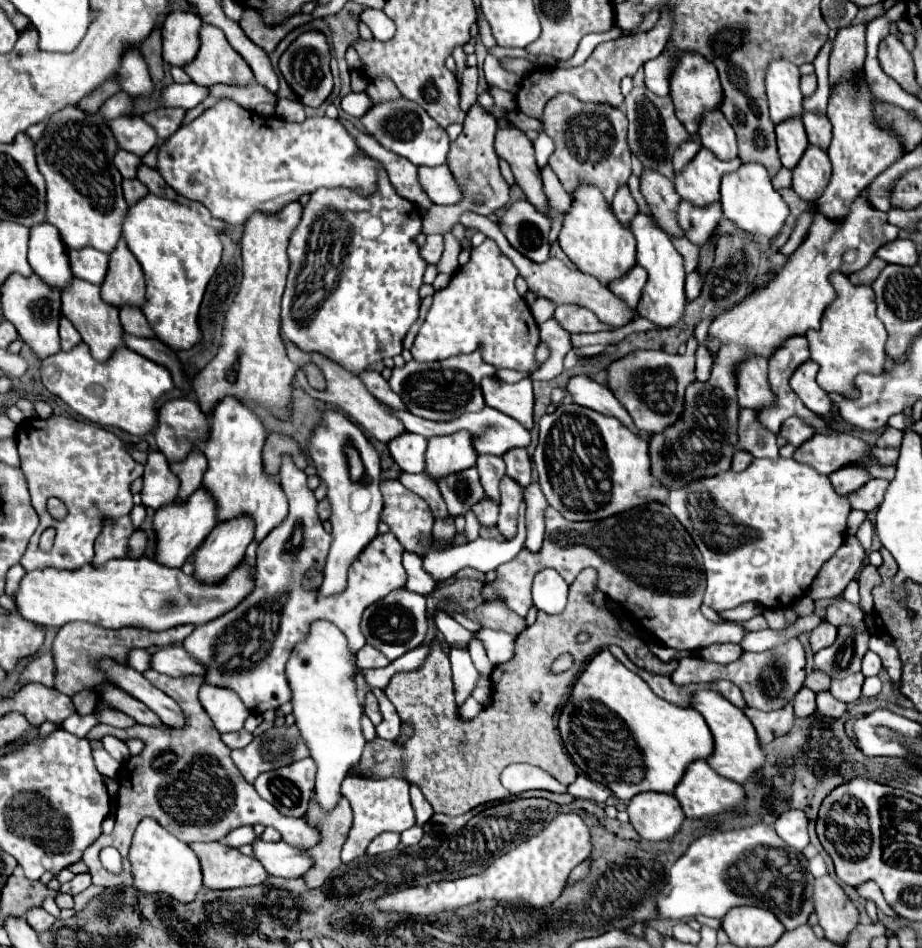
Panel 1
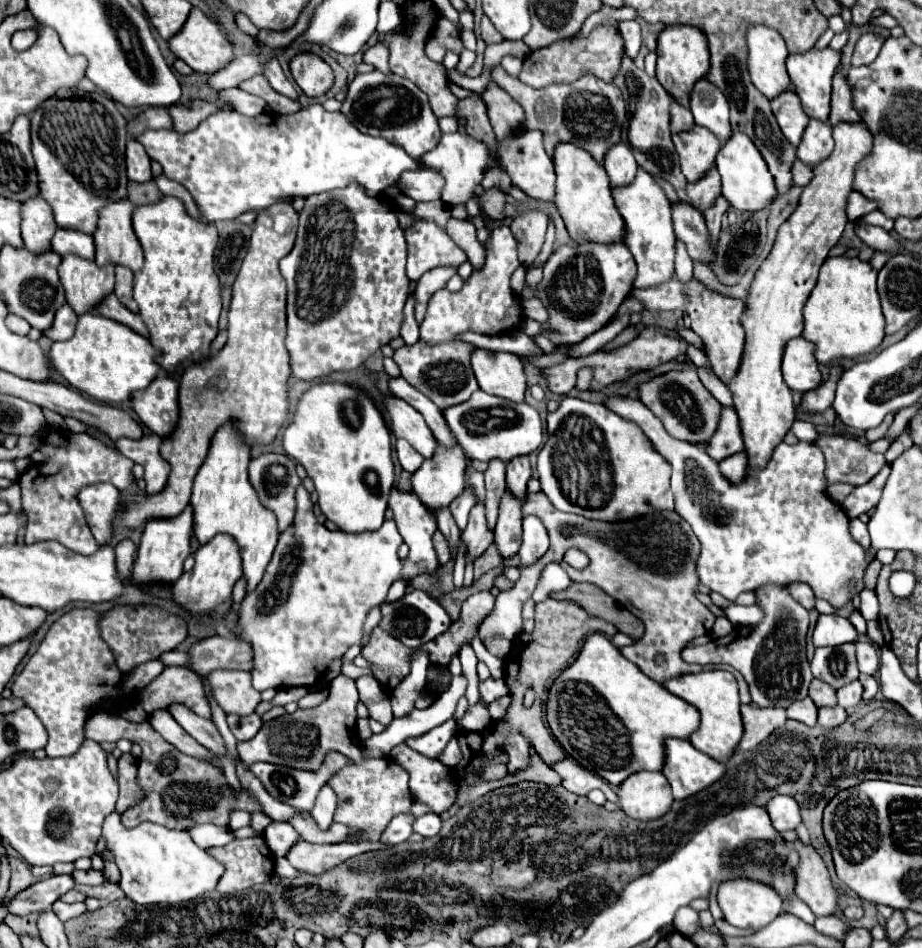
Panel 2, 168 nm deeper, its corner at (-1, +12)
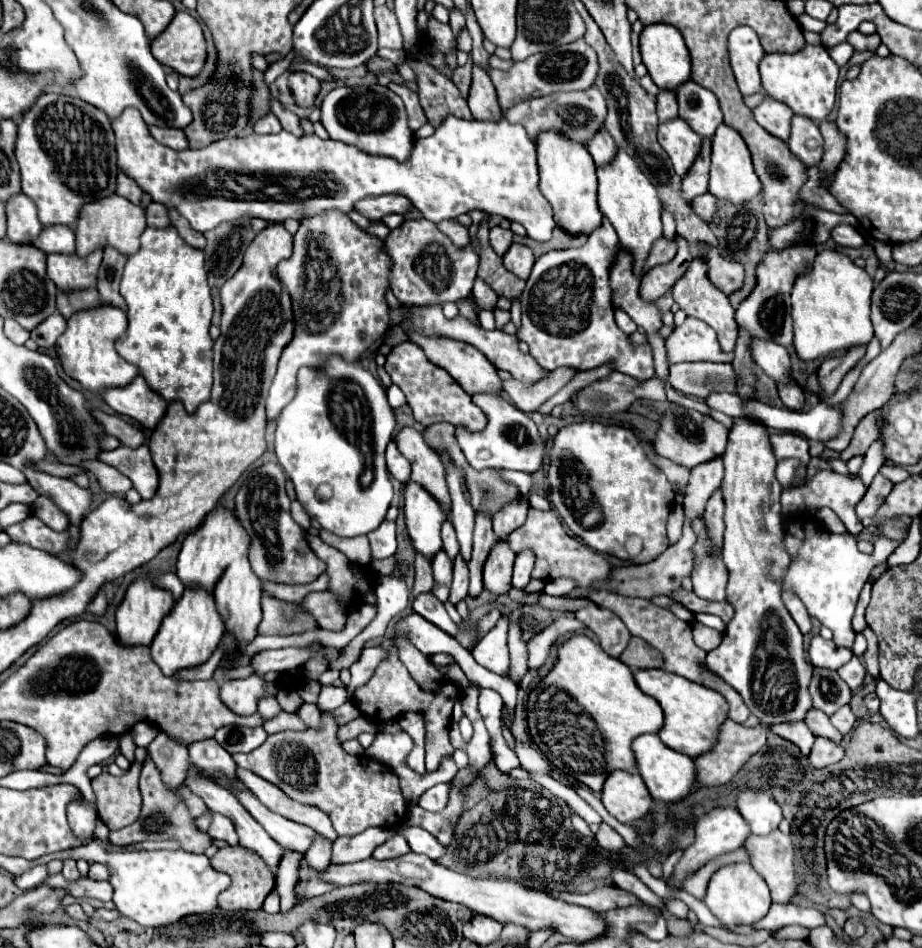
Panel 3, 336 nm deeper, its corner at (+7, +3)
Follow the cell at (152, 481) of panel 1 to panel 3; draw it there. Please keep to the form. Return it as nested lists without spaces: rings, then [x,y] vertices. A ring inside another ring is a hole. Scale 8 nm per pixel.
[[[146,444],[140,448],[120,446],[112,452],[102,452],[100,460],[130,478],[132,486],[138,490],[142,500],[150,500],[150,496],[156,494],[158,472]]]

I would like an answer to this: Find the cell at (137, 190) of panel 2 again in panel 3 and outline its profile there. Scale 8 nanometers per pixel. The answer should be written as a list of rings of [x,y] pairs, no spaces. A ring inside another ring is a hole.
[[[152,202],[152,204],[146,208],[146,220],[148,220],[148,226],[152,226],[152,228],[168,228],[168,226],[170,226],[168,208],[162,206],[162,204]]]

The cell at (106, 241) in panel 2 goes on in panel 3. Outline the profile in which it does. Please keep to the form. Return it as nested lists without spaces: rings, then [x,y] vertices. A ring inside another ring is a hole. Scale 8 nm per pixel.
[[[112,194],[110,198],[100,198],[98,202],[86,202],[78,214],[76,222],[76,254],[78,256],[88,256],[96,248],[104,246],[114,246],[116,250],[124,254],[134,254],[140,248],[140,236],[142,230],[146,228],[146,218],[144,210],[126,198]]]

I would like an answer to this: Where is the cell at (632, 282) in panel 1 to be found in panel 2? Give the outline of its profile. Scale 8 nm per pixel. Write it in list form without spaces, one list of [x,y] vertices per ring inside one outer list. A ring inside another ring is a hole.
[[[564,245],[546,261],[544,277],[538,283],[538,297],[544,301],[550,319],[546,323],[536,323],[525,318],[520,330],[530,337],[538,335],[542,329],[554,329],[556,335],[550,337],[556,345],[560,343],[580,343],[588,335],[596,333],[616,313],[620,303],[626,299],[634,283],[634,257],[626,245]]]

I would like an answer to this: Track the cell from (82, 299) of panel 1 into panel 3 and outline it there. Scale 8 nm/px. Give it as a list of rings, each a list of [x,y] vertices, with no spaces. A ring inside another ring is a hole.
[[[94,250],[86,258],[78,258],[78,254],[48,254],[48,276],[60,290],[84,290],[96,286],[98,268],[102,262],[102,250]]]

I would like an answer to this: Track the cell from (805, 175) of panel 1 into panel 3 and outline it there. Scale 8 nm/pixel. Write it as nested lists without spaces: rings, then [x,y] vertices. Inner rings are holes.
[[[794,114],[788,146],[806,166],[816,166],[822,158],[822,134],[818,124]]]

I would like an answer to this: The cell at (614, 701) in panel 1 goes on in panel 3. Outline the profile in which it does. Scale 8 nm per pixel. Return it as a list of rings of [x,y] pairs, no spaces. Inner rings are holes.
[[[574,634],[558,646],[556,664],[530,692],[526,702],[526,722],[532,742],[536,742],[554,768],[586,784],[594,794],[600,794],[602,782],[612,770],[636,770],[630,742],[642,734],[658,732],[662,728],[662,718],[660,704],[636,686],[632,670],[618,658],[608,656],[602,646],[586,634]]]

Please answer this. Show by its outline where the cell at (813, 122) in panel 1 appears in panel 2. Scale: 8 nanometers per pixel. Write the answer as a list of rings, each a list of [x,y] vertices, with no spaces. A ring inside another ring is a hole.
[[[830,47],[818,51],[818,49],[810,49],[806,53],[798,53],[798,55],[788,55],[786,67],[788,67],[788,75],[792,79],[792,85],[796,87],[796,93],[802,101],[802,107],[806,111],[806,115],[810,119],[818,119],[822,123],[828,123],[828,115],[830,115],[830,91],[832,91],[832,77],[834,71],[840,63],[840,53],[832,51]]]

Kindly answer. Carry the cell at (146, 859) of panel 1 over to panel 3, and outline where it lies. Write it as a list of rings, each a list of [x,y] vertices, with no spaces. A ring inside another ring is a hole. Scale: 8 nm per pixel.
[[[98,840],[74,850],[58,852],[64,858],[84,858],[88,862],[106,862],[112,870],[110,884],[114,886],[112,902],[126,916],[146,928],[160,928],[180,922],[192,914],[212,914],[218,908],[218,894],[230,886],[230,876],[212,868],[204,854],[184,850],[142,850],[142,852],[106,852]]]

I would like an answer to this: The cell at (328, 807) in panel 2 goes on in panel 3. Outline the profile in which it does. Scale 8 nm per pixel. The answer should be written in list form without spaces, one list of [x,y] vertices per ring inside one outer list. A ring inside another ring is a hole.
[[[324,836],[316,838],[316,842],[312,844],[312,848],[306,852],[308,864],[310,864],[310,868],[312,868],[314,872],[326,870],[326,868],[332,864],[330,856],[332,856],[332,842],[326,840]]]

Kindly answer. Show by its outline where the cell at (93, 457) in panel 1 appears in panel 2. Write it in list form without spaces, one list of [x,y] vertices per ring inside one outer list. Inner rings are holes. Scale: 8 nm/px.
[[[70,433],[64,439],[64,445],[52,445],[44,439],[38,451],[46,457],[46,461],[32,465],[18,479],[22,487],[22,509],[28,515],[24,543],[32,545],[38,541],[58,541],[70,551],[90,555],[98,549],[98,543],[86,525],[84,511],[76,495],[82,487],[94,483],[112,483],[122,491],[128,489],[134,483],[134,463],[122,457],[116,447],[102,443],[90,433]]]

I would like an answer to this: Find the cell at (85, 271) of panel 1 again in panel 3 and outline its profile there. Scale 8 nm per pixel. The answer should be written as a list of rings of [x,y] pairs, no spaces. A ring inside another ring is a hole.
[[[46,226],[38,234],[38,238],[34,238],[32,244],[46,254],[52,254],[52,252],[72,254],[74,252],[74,230],[70,226]]]

